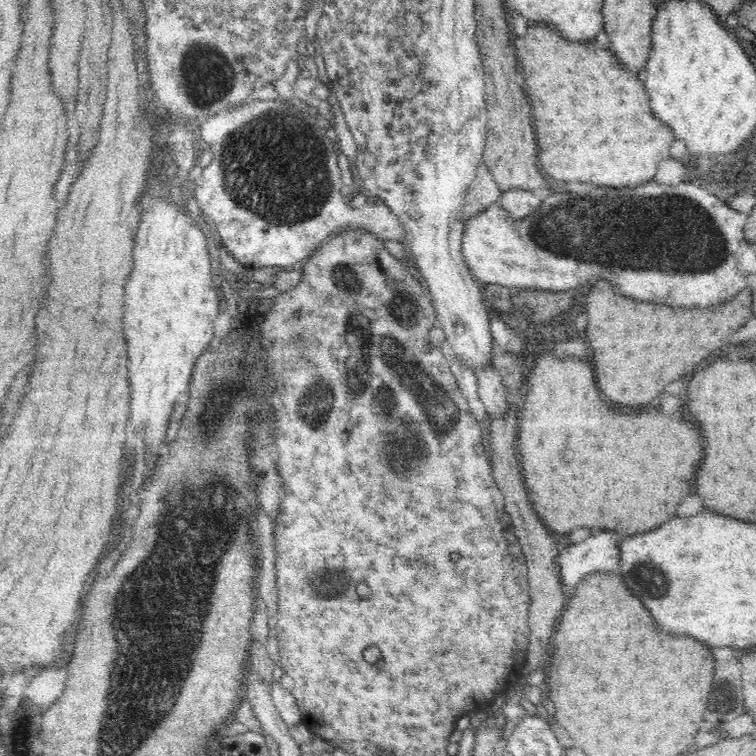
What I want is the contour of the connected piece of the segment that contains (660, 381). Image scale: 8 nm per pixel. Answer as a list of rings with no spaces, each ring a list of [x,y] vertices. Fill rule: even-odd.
[[[606,280],[592,282],[591,292],[583,306],[589,320],[585,340],[592,348],[591,365],[600,368],[595,372],[600,392],[612,400],[612,404],[626,408],[646,404],[660,396],[664,386],[686,376],[696,364],[731,342],[732,335],[753,314],[750,292],[740,290],[736,298],[720,302],[714,310],[672,310],[670,306],[624,298],[613,292]],[[624,364],[632,364],[630,368],[634,368],[634,372],[624,370]]]

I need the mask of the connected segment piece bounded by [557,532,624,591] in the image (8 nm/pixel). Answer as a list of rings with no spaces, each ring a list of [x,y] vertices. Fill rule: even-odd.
[[[602,532],[589,536],[579,544],[569,543],[560,551],[557,559],[560,579],[574,591],[575,587],[590,574],[612,573],[618,570],[618,543],[622,540],[618,534]]]

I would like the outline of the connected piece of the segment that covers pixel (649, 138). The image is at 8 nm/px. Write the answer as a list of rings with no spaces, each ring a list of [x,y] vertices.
[[[531,24],[526,34],[513,37],[512,43],[532,104],[533,127],[539,150],[537,160],[542,172],[548,172],[552,178],[564,182],[578,180],[612,188],[644,184],[656,176],[660,162],[670,158],[674,134],[652,114],[646,88],[636,72],[620,68],[618,59],[610,50],[594,48],[590,42],[570,42],[548,24]]]

